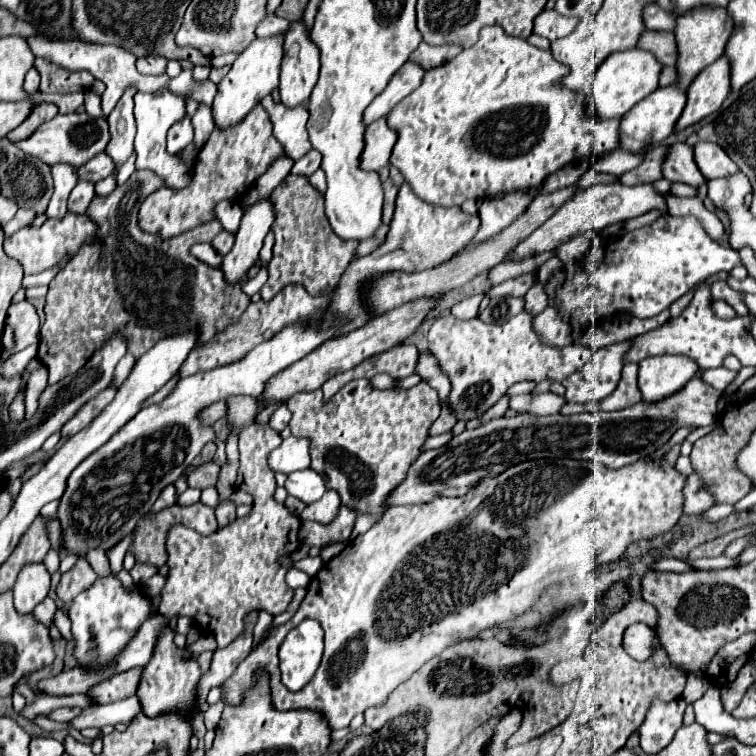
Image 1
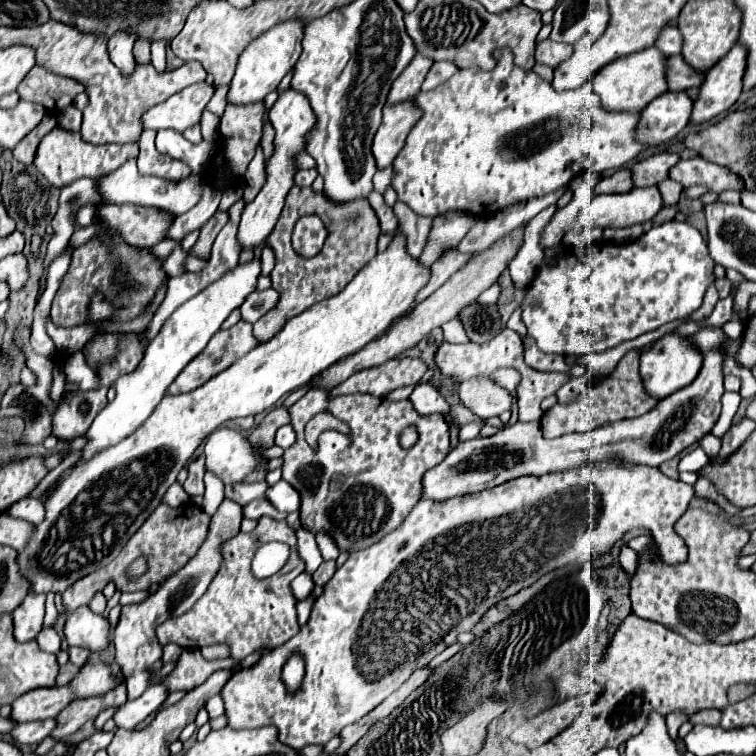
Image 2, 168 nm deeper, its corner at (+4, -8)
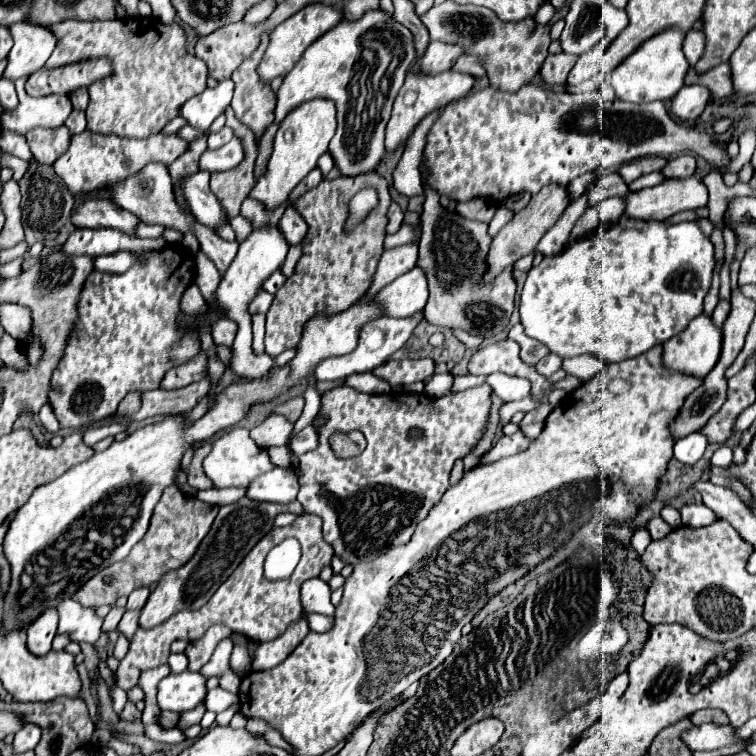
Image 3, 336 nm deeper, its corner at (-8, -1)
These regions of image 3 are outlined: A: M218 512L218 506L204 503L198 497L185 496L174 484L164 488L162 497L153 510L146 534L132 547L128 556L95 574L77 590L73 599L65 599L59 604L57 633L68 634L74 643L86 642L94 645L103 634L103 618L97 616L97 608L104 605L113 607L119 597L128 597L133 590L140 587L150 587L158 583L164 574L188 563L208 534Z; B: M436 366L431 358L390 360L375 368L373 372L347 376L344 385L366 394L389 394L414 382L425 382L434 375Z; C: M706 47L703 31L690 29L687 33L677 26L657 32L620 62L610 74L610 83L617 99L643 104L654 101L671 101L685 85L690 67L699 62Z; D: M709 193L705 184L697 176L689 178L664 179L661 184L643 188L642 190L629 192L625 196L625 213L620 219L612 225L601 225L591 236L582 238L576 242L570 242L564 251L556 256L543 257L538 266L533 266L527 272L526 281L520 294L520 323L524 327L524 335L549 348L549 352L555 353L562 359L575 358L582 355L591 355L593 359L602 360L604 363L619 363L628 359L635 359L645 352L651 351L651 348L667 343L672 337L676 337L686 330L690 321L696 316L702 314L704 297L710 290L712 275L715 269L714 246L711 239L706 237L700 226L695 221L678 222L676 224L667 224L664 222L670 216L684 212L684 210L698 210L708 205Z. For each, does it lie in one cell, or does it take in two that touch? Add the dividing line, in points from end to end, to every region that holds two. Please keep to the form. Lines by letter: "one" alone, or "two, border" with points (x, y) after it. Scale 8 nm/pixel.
A: two, border (72, 599), (82, 605), (96, 609)
B: two, border (372, 372), (385, 379), (394, 389)
C: two, border (686, 33), (682, 42), (682, 50), (687, 61), (692, 65)
D: two, border (624, 213), (639, 219), (663, 221)

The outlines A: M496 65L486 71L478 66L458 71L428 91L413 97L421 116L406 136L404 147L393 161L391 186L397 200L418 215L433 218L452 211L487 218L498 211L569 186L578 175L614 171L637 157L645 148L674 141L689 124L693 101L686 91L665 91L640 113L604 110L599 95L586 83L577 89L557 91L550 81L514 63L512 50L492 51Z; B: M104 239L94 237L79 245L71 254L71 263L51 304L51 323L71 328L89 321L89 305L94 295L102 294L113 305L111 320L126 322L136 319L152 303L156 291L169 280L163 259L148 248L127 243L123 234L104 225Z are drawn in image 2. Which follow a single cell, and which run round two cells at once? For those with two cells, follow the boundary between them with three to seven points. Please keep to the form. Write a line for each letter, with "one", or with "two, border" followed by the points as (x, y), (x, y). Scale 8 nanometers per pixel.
A: two, border (640, 113), (634, 127), (634, 137), (645, 147)
B: one

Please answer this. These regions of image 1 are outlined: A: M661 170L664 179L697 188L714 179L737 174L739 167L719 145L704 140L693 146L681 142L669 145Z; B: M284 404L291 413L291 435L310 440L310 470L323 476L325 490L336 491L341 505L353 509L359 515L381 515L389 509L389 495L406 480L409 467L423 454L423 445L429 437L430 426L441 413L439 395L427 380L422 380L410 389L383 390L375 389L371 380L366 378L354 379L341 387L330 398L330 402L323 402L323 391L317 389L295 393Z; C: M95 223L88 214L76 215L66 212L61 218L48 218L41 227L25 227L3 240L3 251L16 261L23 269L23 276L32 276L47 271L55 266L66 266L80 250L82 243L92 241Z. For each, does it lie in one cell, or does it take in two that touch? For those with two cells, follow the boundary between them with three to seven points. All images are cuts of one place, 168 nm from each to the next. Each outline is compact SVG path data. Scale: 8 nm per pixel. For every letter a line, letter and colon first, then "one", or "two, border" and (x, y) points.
A: two, border (693, 146), (693, 162), (707, 181)
B: one
C: one

